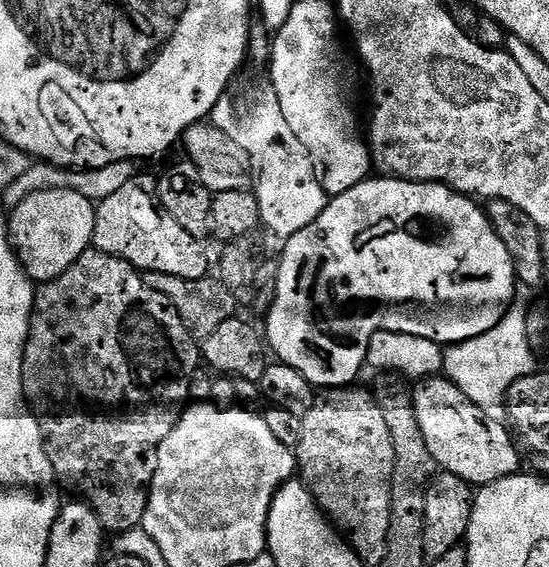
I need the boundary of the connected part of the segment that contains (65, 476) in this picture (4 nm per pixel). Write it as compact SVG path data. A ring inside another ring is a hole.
M95 247L87 249L73 265L62 271L62 275L58 275L58 279L43 282L36 289L36 302L32 305L28 342L24 345L22 359L24 398L28 400L28 408L32 410L42 431L44 450L50 459L50 467L54 467L57 482L65 490L68 488L70 492L76 493L72 495L82 499L85 505L92 508L94 515L98 515L105 534L125 533L143 526L148 506L148 488L152 486L154 479L160 444L164 442L166 435L170 435L170 431L174 431L177 421L180 420L181 412L189 400L188 378L201 361L202 353L198 348L197 338L193 337L191 331L184 326L170 299L166 299L166 295L158 295L158 291L150 291L150 287L146 287L141 270L135 269L129 261L123 261L121 257L106 255Z

